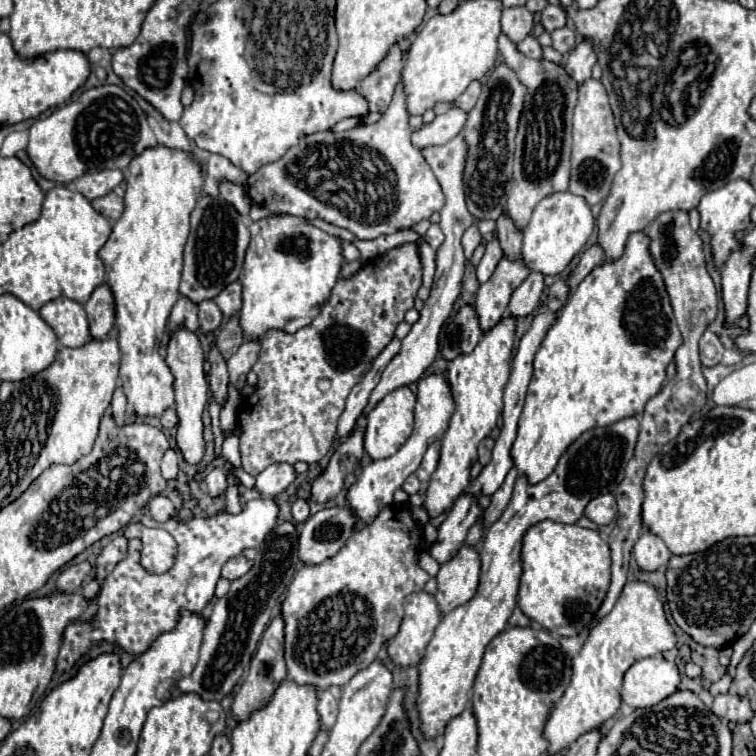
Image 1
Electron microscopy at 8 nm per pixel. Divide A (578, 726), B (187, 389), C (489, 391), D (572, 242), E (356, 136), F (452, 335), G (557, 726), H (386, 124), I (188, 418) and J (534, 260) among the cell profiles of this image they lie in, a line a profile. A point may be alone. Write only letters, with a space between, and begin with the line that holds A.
A G
B I
C
D J
E H
F

